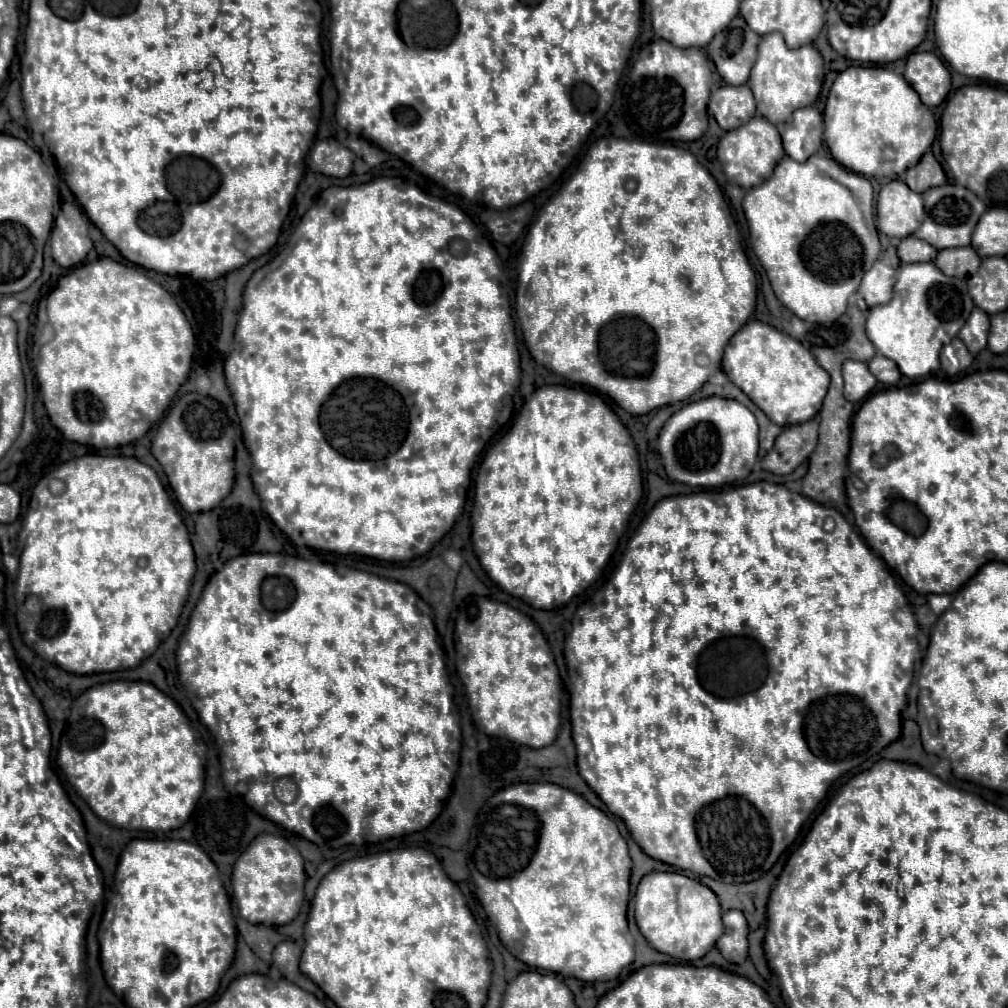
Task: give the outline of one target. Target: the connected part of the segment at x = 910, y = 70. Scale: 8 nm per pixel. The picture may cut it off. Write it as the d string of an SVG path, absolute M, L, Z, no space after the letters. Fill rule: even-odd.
M911 53L903 75L927 107L941 105L951 91L951 75L935 53Z

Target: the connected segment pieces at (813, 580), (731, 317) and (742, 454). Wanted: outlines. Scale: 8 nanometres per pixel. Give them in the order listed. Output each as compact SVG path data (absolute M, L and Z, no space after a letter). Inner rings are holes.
M759 481L751 483L751 485L741 485L735 487L731 491L714 491L704 490L691 495L675 495L661 499L651 513L647 515L647 519L639 525L637 533L633 535L633 539L627 545L627 551L623 555L621 565L616 569L613 577L605 583L605 587L601 587L589 603L580 606L575 611L573 617L573 631L569 633L563 653L565 653L565 663L567 663L567 673L571 679L571 727L573 727L573 741L577 747L577 767L579 767L579 775L587 781L587 785L601 797L601 801L607 805L607 809L621 817L627 825L627 829L631 831L633 839L637 841L637 845L653 859L659 859L667 865L673 865L677 869L683 871L693 871L695 875L707 875L713 877L717 881L723 883L747 883L747 881L755 881L759 877L763 877L773 865L775 861L790 847L798 838L802 827L805 823L813 822L817 815L817 808L823 807L823 801L828 798L831 790L831 783L845 771L857 767L859 763L867 761L871 755L879 753L883 747L887 747L891 741L898 740L902 735L903 721L907 718L903 716L907 706L907 689L914 679L914 666L921 658L919 645L917 645L917 623L915 617L907 605L907 599L903 595L903 591L897 587L893 575L889 573L887 565L883 563L883 559L879 559L869 547L867 543L861 539L861 535L857 535L857 531L847 525L847 521L841 517L839 511L835 509L827 509L823 505L813 503L808 497L803 497L801 493L791 493L789 489L785 489L784 485L777 483L769 483L767 481ZM825 517L833 517L837 527L833 533L823 531L823 521Z
M603 137L587 151L577 173L543 207L537 221L529 229L520 260L515 313L521 323L523 339L529 347L529 353L539 365L555 371L557 375L563 375L573 383L591 385L607 393L617 405L621 405L631 415L643 415L651 409L685 401L697 389L703 387L703 383L719 367L723 349L729 343L731 335L735 335L735 331L739 331L751 318L755 307L755 291L755 275L751 271L749 261L745 259L744 250L741 249L739 231L731 217L729 205L713 175L689 151L671 142L649 143L619 137ZM631 179L637 183L635 191L625 189L625 183Z
M711 395L683 405L659 431L657 451L669 479L693 487L719 487L745 479L759 453L755 415L737 399Z

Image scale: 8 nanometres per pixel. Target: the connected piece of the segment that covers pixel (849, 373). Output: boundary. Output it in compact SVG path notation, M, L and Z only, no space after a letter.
M847 359L847 363L843 363L843 379L845 379L845 397L853 403L865 399L877 383L867 363L853 359Z

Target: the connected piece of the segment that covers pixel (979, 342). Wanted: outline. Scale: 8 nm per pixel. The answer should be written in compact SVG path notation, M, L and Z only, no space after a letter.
M973 309L971 317L959 331L961 341L967 345L967 349L977 355L981 349L987 347L987 329L989 329L989 315L985 311Z

